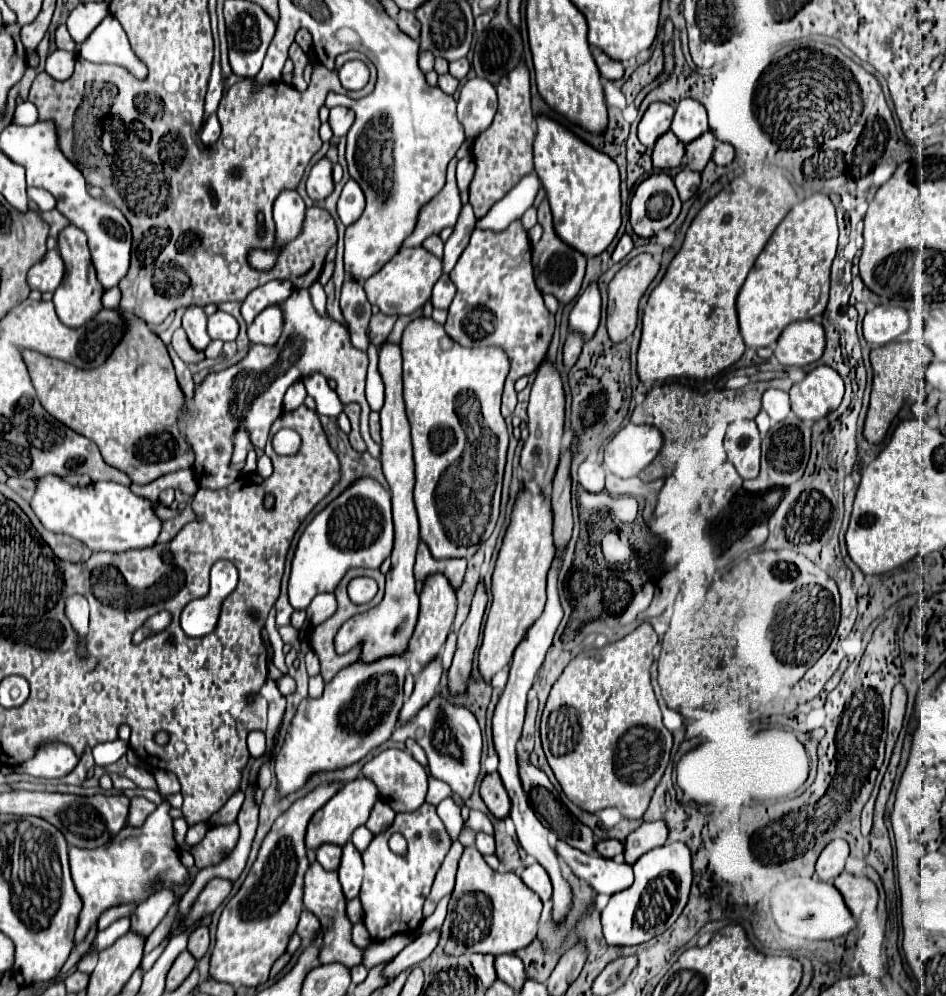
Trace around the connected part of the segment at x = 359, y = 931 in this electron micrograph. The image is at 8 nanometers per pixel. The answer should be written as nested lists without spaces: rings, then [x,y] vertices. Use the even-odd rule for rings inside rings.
[[[358,922],[353,925],[351,936],[352,942],[362,949],[364,949],[372,942],[370,935],[366,927],[364,926],[363,922]]]

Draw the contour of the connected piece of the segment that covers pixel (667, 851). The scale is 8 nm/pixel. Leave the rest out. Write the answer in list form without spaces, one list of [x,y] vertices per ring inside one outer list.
[[[668,842],[666,846],[658,846],[640,856],[632,868],[634,884],[614,894],[602,910],[602,930],[610,946],[634,946],[648,942],[650,938],[668,930],[688,902],[692,862],[690,848],[684,842]]]

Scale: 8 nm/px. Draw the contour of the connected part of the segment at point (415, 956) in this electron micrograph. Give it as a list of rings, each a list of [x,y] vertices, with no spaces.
[[[432,930],[432,932],[428,932],[428,934],[416,936],[416,938],[392,960],[392,964],[386,966],[384,976],[392,980],[394,976],[398,976],[398,972],[402,972],[402,970],[406,970],[406,968],[410,968],[410,966],[416,966],[416,964],[420,964],[422,960],[426,960],[426,958],[432,954],[432,950],[436,948],[438,938],[440,938],[440,930]]]

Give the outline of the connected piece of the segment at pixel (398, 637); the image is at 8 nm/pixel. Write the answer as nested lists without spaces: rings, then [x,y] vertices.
[[[384,342],[378,350],[378,372],[384,382],[384,406],[380,410],[380,424],[382,424],[382,450],[380,462],[386,482],[392,492],[392,518],[394,518],[394,550],[390,554],[392,566],[386,574],[386,594],[378,606],[372,610],[352,616],[342,624],[336,634],[336,652],[346,654],[356,646],[362,646],[358,660],[360,662],[374,662],[388,656],[402,656],[408,652],[408,642],[412,638],[416,620],[418,620],[418,594],[414,584],[414,556],[418,546],[418,516],[414,506],[414,460],[412,460],[412,440],[410,440],[410,424],[404,412],[402,400],[402,356],[400,344]]]

